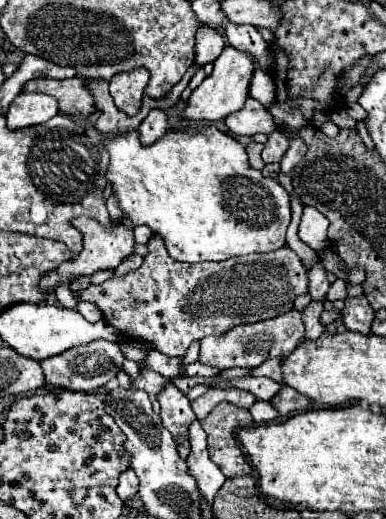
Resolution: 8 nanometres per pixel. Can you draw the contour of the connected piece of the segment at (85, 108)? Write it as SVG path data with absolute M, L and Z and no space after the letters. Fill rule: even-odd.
M81 77L73 79L39 79L39 81L27 81L23 85L23 93L47 93L53 95L59 103L59 111L65 115L81 115L87 117L95 111L93 97L85 87L85 81Z

